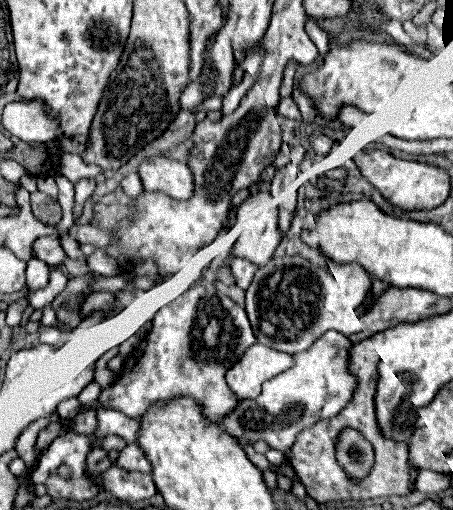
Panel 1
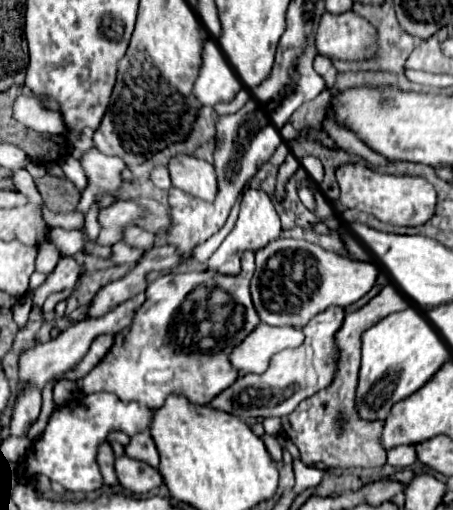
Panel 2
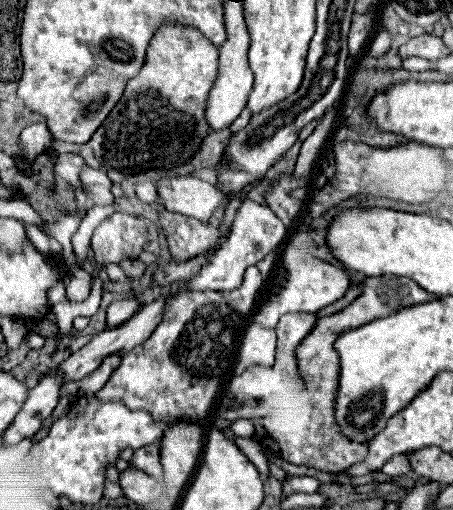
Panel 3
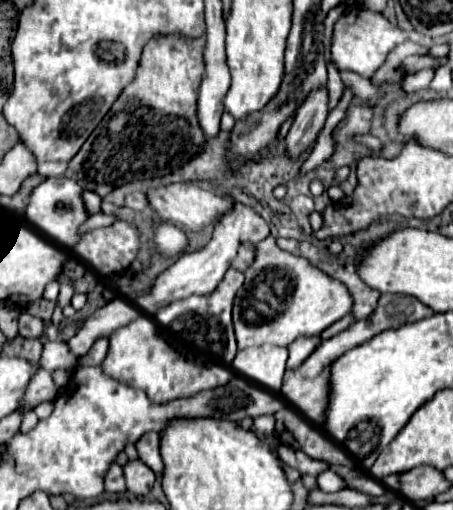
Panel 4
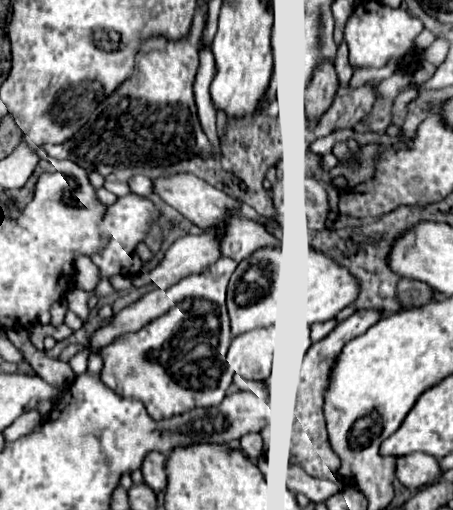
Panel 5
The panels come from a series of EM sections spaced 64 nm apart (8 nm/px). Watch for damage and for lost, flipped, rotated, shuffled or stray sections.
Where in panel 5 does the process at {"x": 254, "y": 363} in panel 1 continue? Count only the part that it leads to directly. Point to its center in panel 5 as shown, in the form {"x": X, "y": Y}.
{"x": 252, "y": 355}

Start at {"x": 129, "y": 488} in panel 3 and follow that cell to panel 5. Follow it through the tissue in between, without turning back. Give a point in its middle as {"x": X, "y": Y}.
{"x": 142, "y": 499}

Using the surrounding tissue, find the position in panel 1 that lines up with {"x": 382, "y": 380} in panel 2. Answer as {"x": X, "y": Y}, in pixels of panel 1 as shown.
{"x": 400, "y": 413}

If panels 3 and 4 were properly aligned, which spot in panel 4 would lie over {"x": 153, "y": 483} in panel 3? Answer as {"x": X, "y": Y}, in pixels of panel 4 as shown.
{"x": 147, "y": 469}

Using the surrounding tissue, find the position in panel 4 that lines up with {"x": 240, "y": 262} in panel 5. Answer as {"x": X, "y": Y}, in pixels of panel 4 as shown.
{"x": 247, "y": 280}

